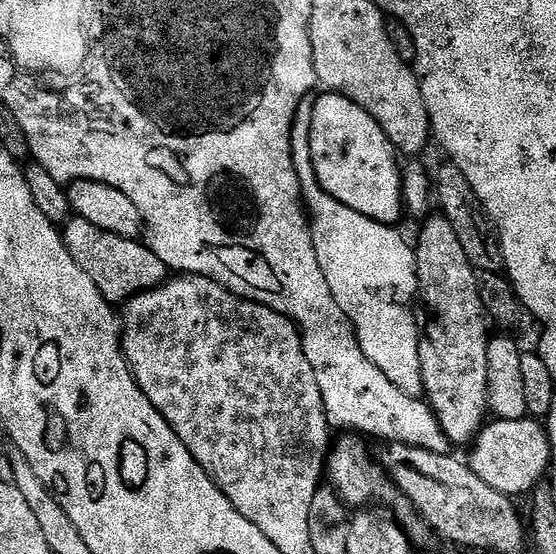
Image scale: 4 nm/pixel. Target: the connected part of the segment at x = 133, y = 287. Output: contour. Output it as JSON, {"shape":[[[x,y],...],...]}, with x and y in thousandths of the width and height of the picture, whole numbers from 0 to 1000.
{"shape":[[[131,388],[122,403],[113,406],[112,424],[119,451],[126,451],[126,466],[140,473],[140,480],[176,516],[183,538],[203,552],[221,551],[248,532],[266,527],[304,504],[306,486],[270,451],[264,439],[250,431],[219,430],[212,422],[198,422],[191,415],[176,415],[155,394]]]}

